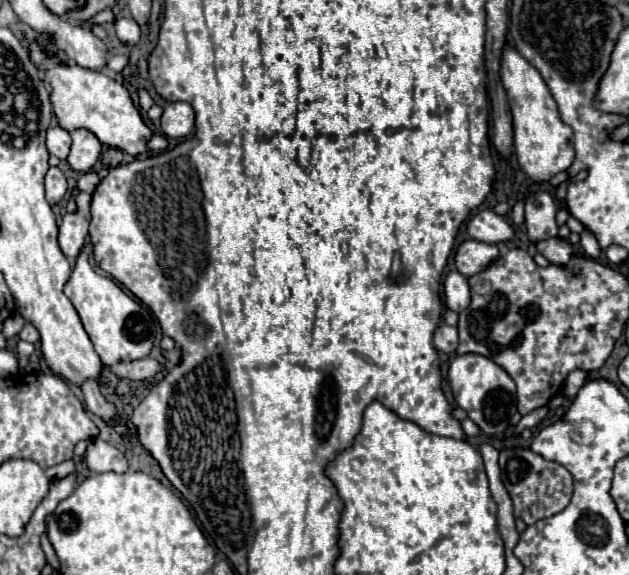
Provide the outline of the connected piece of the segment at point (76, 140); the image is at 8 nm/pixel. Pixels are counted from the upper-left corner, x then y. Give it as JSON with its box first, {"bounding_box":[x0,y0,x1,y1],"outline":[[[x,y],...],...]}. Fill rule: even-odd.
{"bounding_box":[68,130,102,174],"outline":[[[74,130],[72,132],[72,148],[68,154],[68,164],[72,170],[86,174],[94,168],[100,158],[102,144],[90,130]]]}

